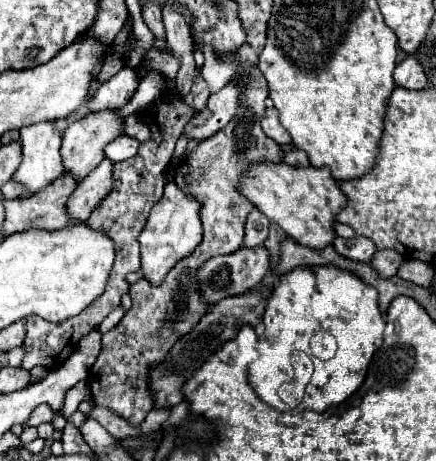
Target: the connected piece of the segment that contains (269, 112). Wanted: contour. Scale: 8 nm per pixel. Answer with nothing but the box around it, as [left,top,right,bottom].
[261,107,291,145]

